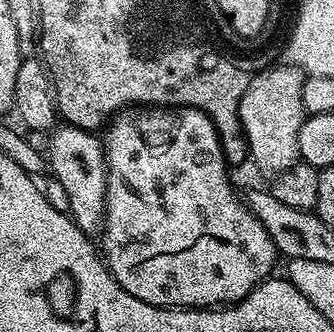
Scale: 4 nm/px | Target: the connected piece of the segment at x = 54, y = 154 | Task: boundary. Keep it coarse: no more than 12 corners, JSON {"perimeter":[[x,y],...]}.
{"perimeter":[[94,132],[50,134],[49,173],[71,220],[102,234],[107,158]]}

